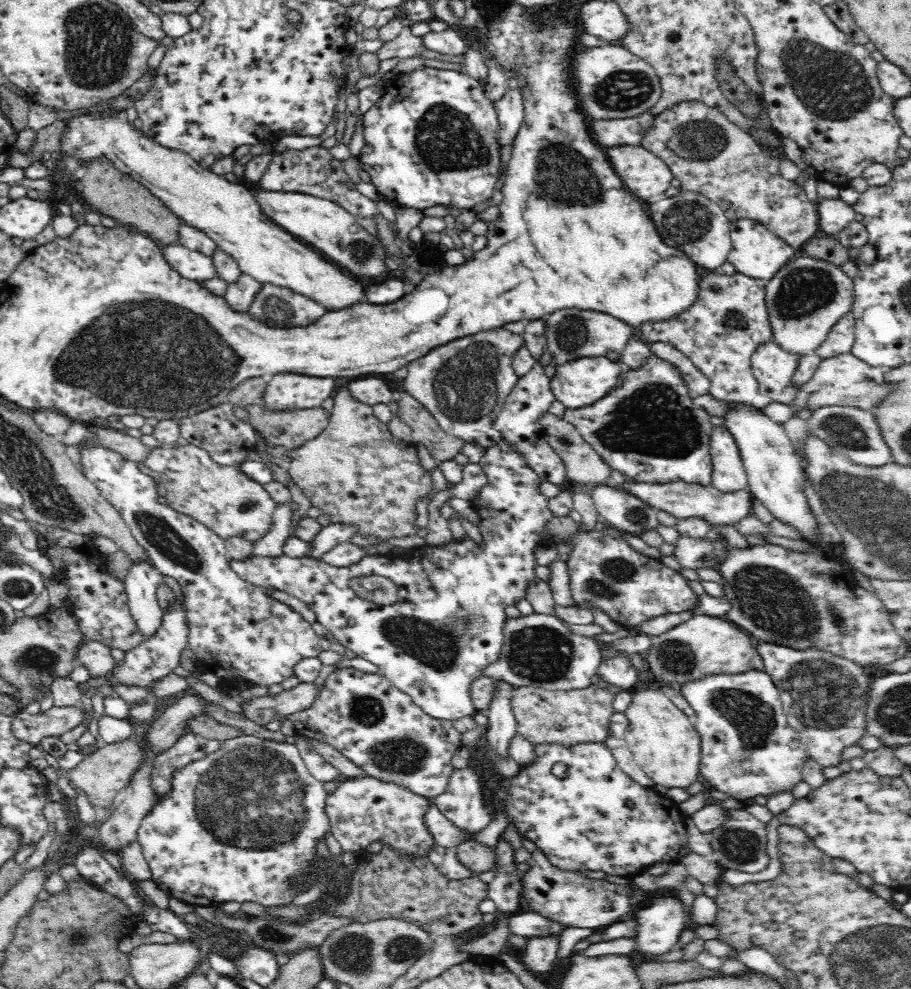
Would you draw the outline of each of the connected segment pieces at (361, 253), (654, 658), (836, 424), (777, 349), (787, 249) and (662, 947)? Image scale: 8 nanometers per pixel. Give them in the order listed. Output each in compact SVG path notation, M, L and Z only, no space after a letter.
M241 181L256 202L261 206L262 212L270 217L285 231L292 233L299 240L322 252L324 256L332 259L346 272L374 281L382 275L387 275L390 270L386 267L386 258L389 253L386 248L364 227L358 223L358 218L352 216L339 204L325 198L302 192L287 192L286 190L267 190L258 183L250 184Z
M694 615L678 626L653 635L652 646L644 654L648 669L661 683L686 684L716 674L740 674L751 669L756 655L752 640L744 630L723 617Z
M821 406L812 410L807 425L809 432L843 452L856 463L864 466L882 466L893 461L874 411L857 410L851 406Z
M774 341L764 343L755 350L751 356L751 369L765 399L776 398L784 388L790 386L802 355L784 350Z
M750 218L731 221L729 235L731 236L732 248L727 261L736 268L736 272L748 278L770 281L781 268L784 268L794 258L795 249L783 238L780 238L780 235Z
M678 897L654 898L635 911L636 949L648 956L662 956L676 949L678 936L687 928L686 909Z

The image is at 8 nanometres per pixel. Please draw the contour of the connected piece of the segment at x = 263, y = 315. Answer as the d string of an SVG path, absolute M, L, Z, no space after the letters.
M264 283L249 310L254 317L271 326L309 326L327 310L288 288Z

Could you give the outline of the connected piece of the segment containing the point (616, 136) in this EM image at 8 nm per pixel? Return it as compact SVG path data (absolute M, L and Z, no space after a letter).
M647 111L634 118L594 120L592 132L604 146L640 145L648 130L654 126L654 118L655 115Z

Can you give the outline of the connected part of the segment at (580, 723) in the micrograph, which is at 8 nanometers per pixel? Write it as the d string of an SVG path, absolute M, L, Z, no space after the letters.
M590 683L587 687L568 690L548 690L544 687L521 686L515 687L512 691L513 695L509 698L509 705L516 721L516 734L529 740L533 745L559 744L564 748L570 748L570 746L592 742L604 744L611 737L610 718L615 713L612 705L614 692L608 690L607 684Z

